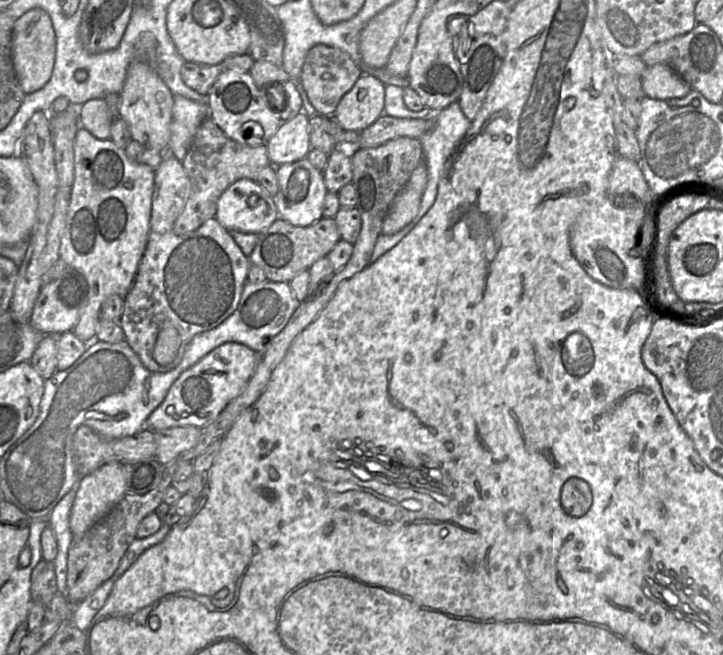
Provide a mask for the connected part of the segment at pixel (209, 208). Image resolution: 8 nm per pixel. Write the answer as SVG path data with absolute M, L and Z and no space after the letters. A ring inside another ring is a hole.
M210 117L201 123L181 162L190 180L190 194L175 221L173 231L176 235L195 231L205 221L214 218L220 196L232 183L239 179L257 181L259 173L270 165L266 145L241 145L227 137Z

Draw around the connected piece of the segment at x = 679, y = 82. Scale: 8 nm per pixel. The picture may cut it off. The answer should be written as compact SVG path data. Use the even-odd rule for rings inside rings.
M664 64L647 66L640 79L645 95L653 99L683 98L691 91L689 85Z

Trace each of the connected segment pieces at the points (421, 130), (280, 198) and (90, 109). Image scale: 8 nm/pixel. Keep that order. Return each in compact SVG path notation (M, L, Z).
M382 114L373 124L361 131L357 147L377 147L398 137L419 139L433 126L432 119L406 119Z
M307 158L276 166L279 190L273 196L278 218L294 226L307 227L323 218L323 204L328 192L323 172L314 167Z
M91 99L80 107L82 126L101 140L111 137L115 117L104 99Z

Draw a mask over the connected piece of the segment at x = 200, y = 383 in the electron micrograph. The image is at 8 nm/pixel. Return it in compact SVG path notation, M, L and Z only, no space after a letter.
M226 342L219 345L177 378L163 402L148 417L146 428L202 428L208 425L244 390L254 373L256 363L256 351L242 343Z

